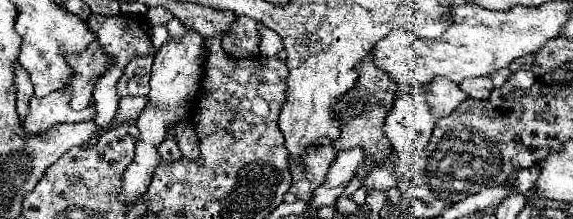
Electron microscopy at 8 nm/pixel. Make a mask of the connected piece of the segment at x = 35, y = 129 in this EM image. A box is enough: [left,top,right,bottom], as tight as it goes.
[22,90,94,136]

